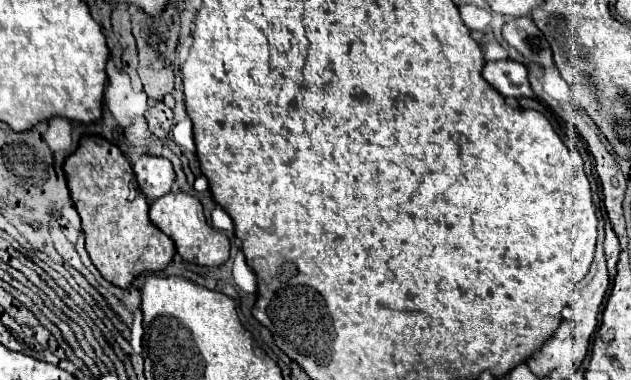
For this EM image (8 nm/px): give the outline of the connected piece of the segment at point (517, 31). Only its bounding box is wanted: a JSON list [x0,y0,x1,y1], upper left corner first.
[503,16,553,68]

